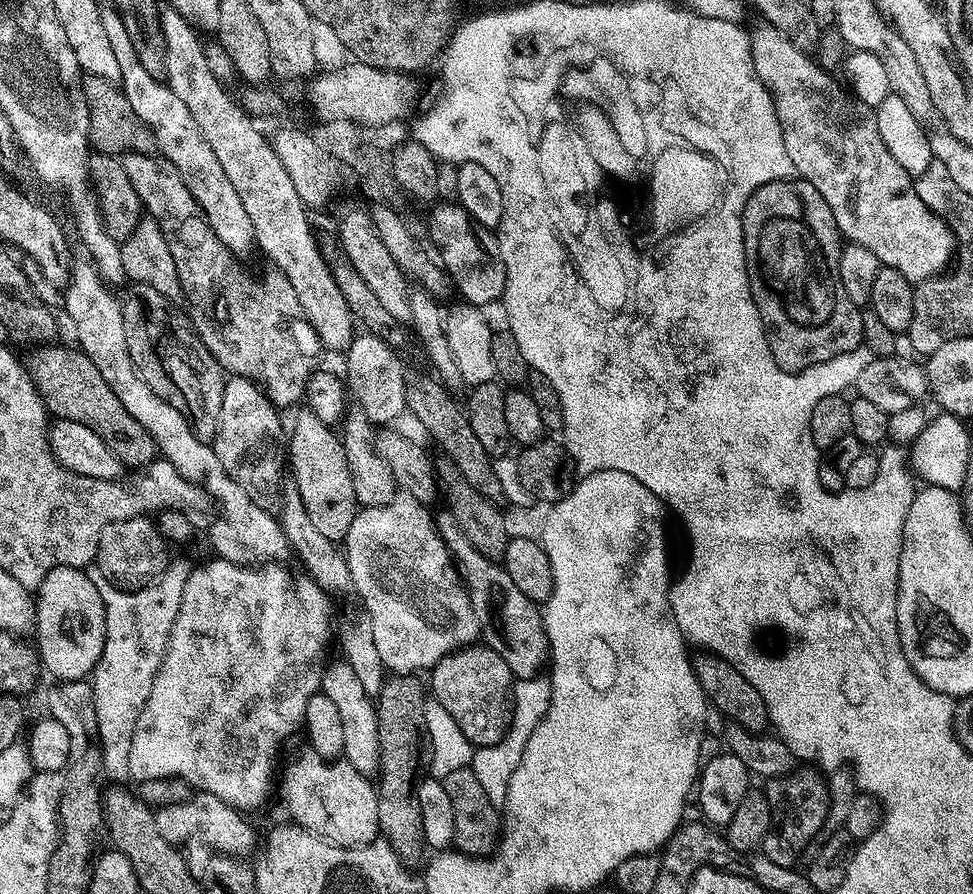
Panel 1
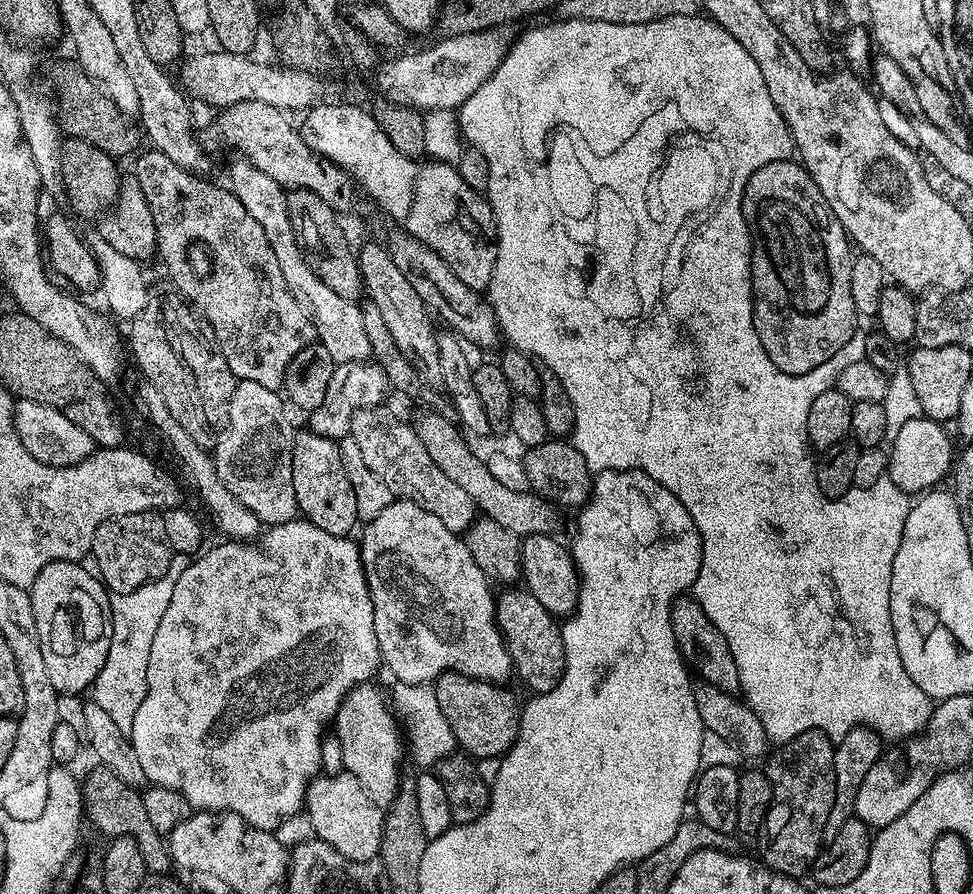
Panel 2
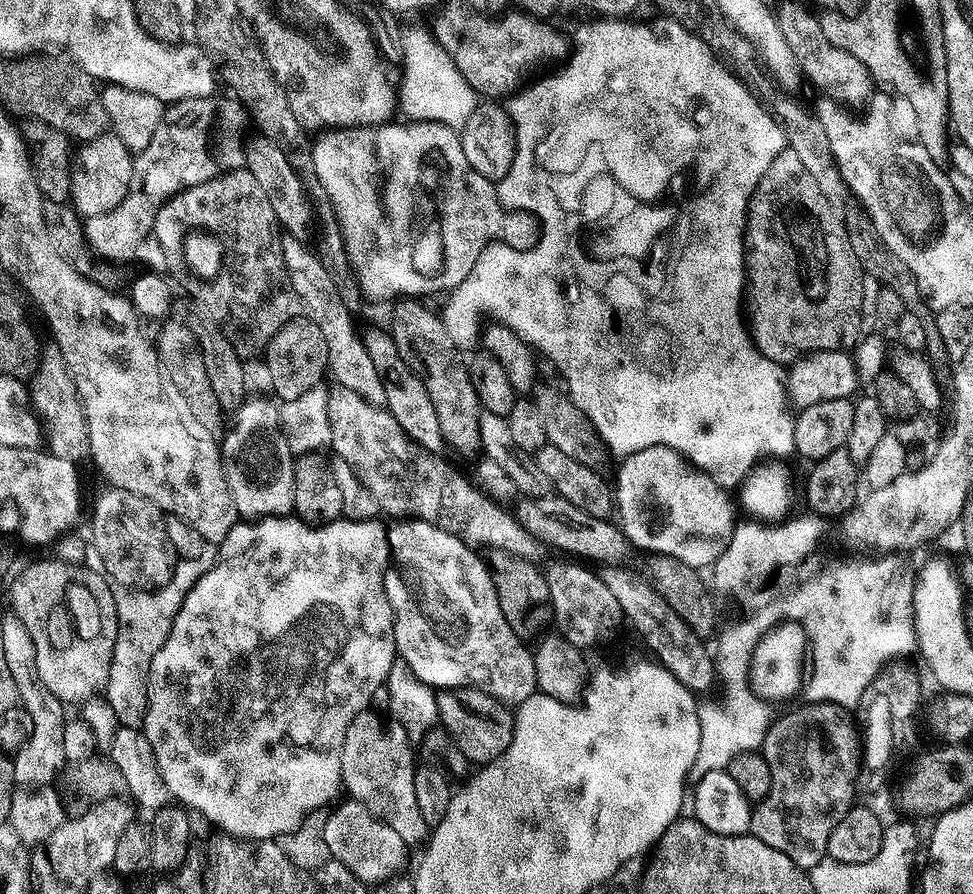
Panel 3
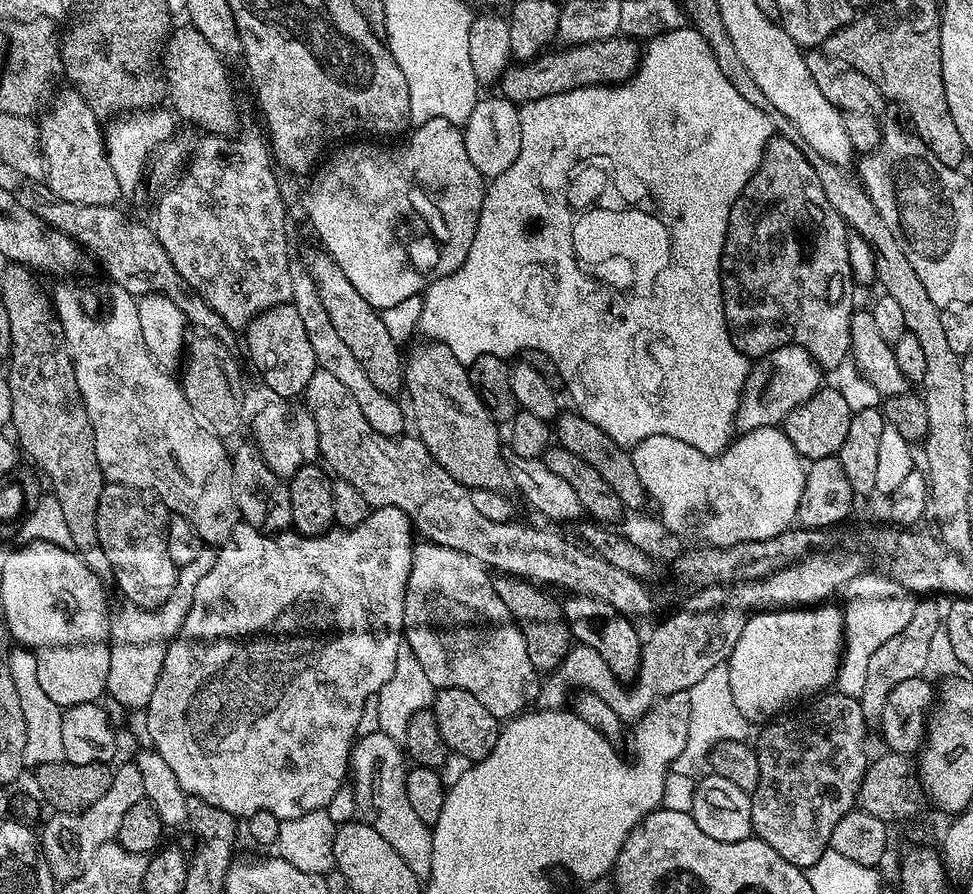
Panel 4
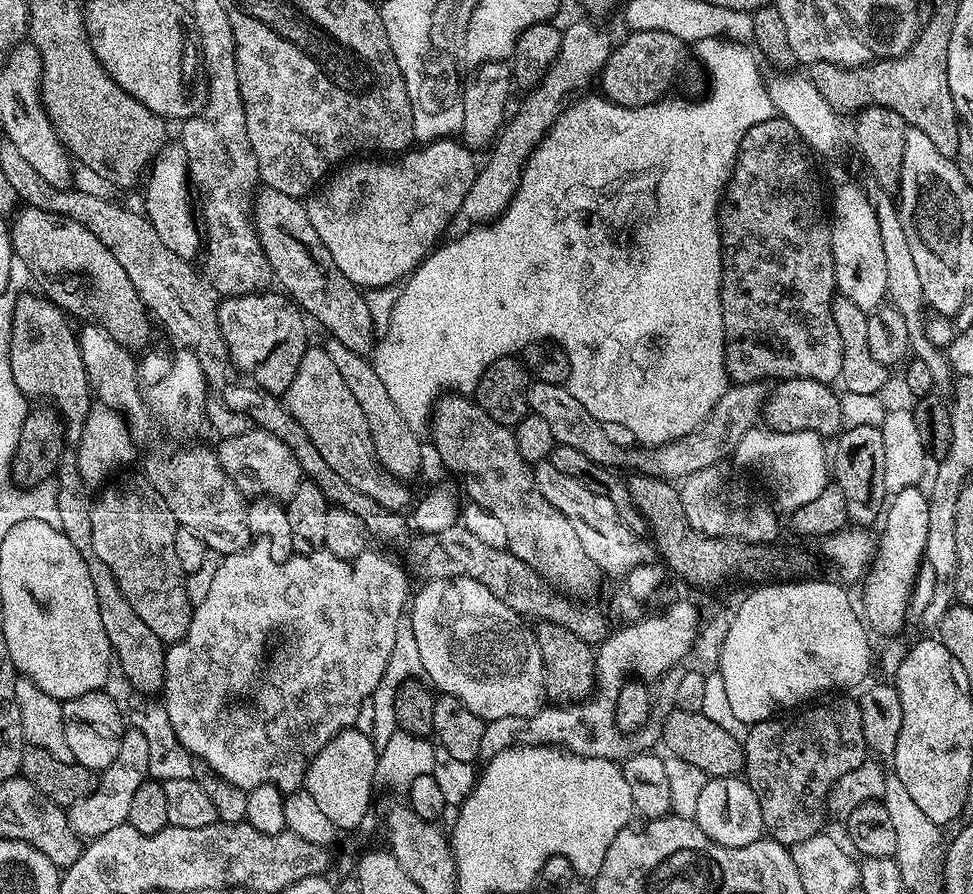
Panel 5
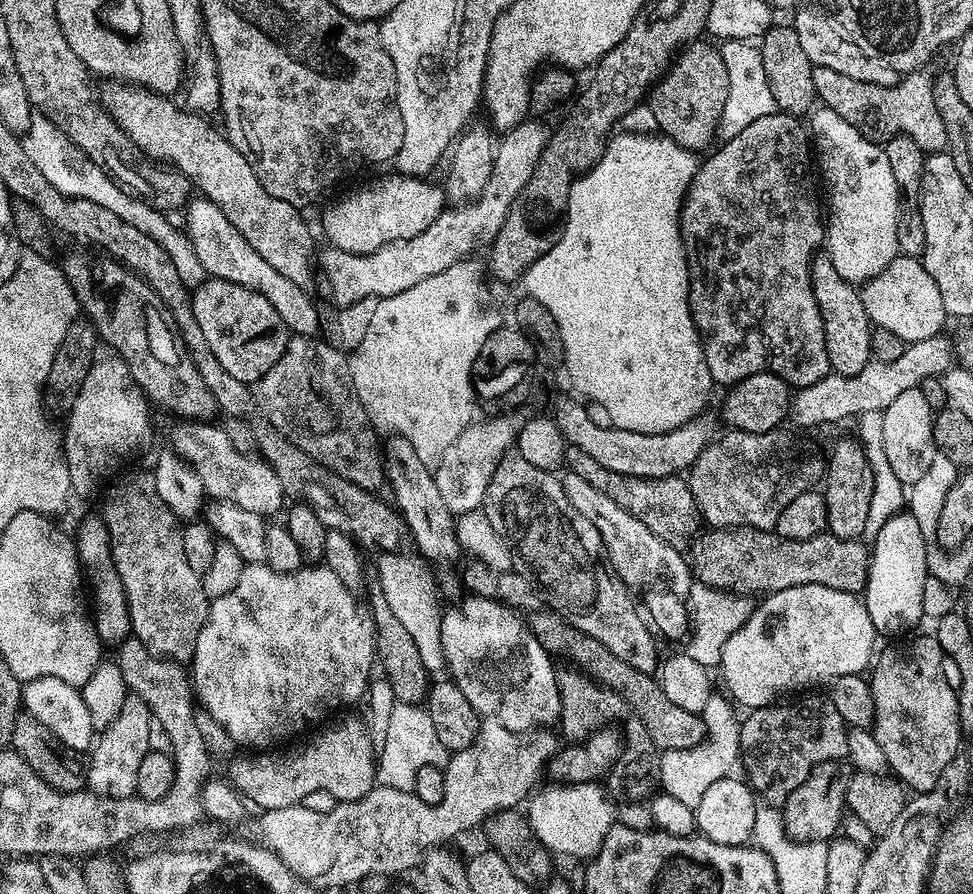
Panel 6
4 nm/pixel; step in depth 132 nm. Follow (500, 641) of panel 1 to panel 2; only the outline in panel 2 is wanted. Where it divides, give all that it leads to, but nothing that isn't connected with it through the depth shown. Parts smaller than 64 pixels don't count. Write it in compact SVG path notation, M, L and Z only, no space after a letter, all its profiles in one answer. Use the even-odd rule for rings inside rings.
M512 586L495 597L496 624L508 643L515 675L529 688L529 693L539 694L554 690L564 673L564 647L562 646L561 625L557 617L551 616L523 587Z

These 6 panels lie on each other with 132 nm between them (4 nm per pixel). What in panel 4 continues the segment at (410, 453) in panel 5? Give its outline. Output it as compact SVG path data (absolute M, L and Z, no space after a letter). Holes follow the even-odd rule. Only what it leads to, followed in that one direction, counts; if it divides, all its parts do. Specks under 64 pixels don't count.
M307 274L293 275L290 303L296 307L298 314L302 314L302 322L306 325L306 334L310 337L310 346L314 346L317 365L330 370L330 374L334 374L334 378L338 378L338 382L342 382L342 386L346 386L346 390L350 390L350 394L354 394L354 402L358 402L358 407L366 417L366 422L370 422L370 426L374 426L374 430L378 434L393 438L399 437L405 431L405 409L403 412L396 405L397 401L393 397L382 394L382 390L378 390L378 386L374 386L374 382L370 382L366 370L362 370L362 362L358 362L358 358L354 358L353 352L347 348L346 342L342 342L338 330L334 330L334 325L330 322L330 314L326 314L326 310L322 306L322 298L318 296L318 286L314 282L314 278L310 278Z

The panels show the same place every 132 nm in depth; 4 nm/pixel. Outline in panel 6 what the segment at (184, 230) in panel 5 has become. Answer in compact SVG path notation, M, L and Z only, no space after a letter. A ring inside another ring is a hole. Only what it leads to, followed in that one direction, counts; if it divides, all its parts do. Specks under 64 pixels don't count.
M203 198L189 199L187 212L187 238L209 277L229 280L262 294L262 298L266 298L266 302L270 302L270 306L278 310L289 333L311 337L319 333L317 330L320 326L320 316L313 300L308 296L309 291L278 274L278 270L274 270L274 266L270 266L270 262L266 262L266 258L262 258L262 254L258 254L258 250L254 250L254 246L250 246L250 242L246 242L246 238L242 238L238 230L234 230L234 226L230 226L230 218L226 218L226 214L222 214L222 210L214 206L214 202Z

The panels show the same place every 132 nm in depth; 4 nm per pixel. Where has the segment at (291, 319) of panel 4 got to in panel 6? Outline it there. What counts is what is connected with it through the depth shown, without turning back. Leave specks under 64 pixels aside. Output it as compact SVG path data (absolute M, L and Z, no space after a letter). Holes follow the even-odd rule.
M205 278L195 285L191 297L192 313L210 345L210 354L238 382L255 385L282 358L290 333L278 310L262 294L229 280Z

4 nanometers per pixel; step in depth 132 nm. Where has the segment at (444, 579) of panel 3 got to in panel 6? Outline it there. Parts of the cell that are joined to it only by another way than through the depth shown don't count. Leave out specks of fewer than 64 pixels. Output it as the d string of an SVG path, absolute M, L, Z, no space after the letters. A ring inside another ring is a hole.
M484 596L467 598L440 617L438 648L444 651L447 675L484 720L498 722L512 733L555 725L560 718L560 695L553 657L528 631L519 611Z

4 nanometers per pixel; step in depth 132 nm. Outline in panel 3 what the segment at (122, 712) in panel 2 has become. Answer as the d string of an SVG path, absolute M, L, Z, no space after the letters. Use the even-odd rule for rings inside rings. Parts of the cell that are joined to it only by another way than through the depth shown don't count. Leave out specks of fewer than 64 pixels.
M177 559L170 582L161 588L145 590L142 588L117 587L112 593L118 622L118 638L114 642L114 658L110 658L110 674L104 683L103 697L114 710L116 724L125 728L140 728L144 723L144 712L148 708L148 679L150 662L154 654L166 642L170 626L190 592L194 582L204 573L206 564L203 559Z

